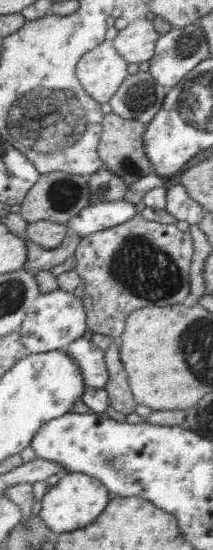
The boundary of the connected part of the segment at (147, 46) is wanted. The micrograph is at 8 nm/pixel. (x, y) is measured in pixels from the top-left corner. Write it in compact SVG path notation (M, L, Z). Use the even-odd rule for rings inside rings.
M145 19L130 22L113 40L116 52L128 64L141 64L154 56L161 35L155 29L155 23Z

